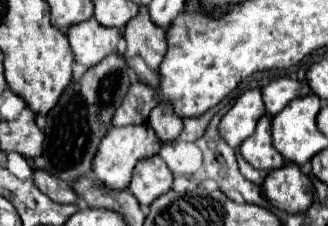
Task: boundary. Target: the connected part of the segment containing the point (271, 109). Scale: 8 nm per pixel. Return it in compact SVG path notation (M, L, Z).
M277 78L263 88L263 102L269 114L279 114L295 96L299 96L301 84L291 78Z

